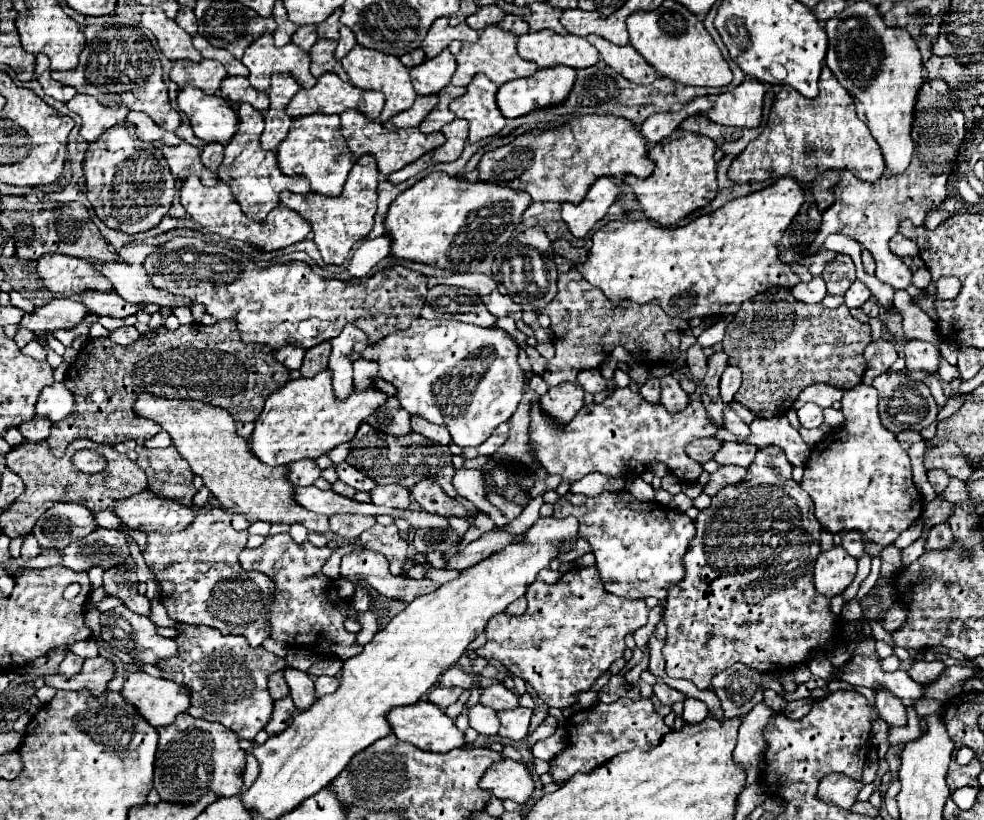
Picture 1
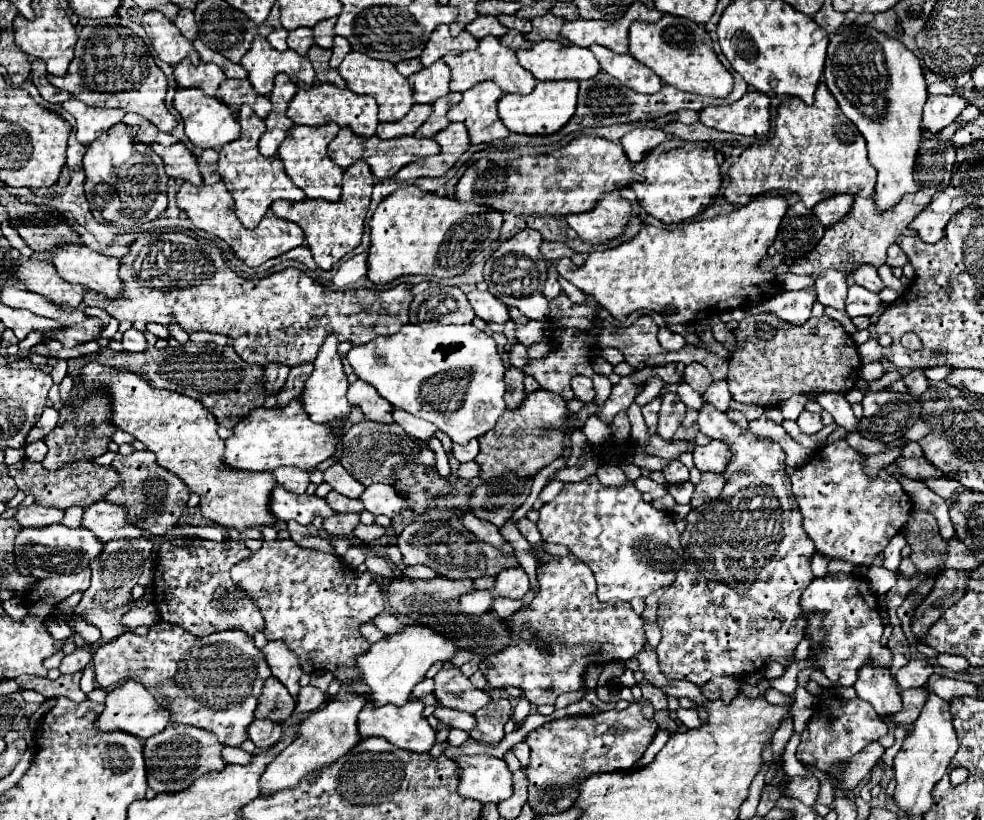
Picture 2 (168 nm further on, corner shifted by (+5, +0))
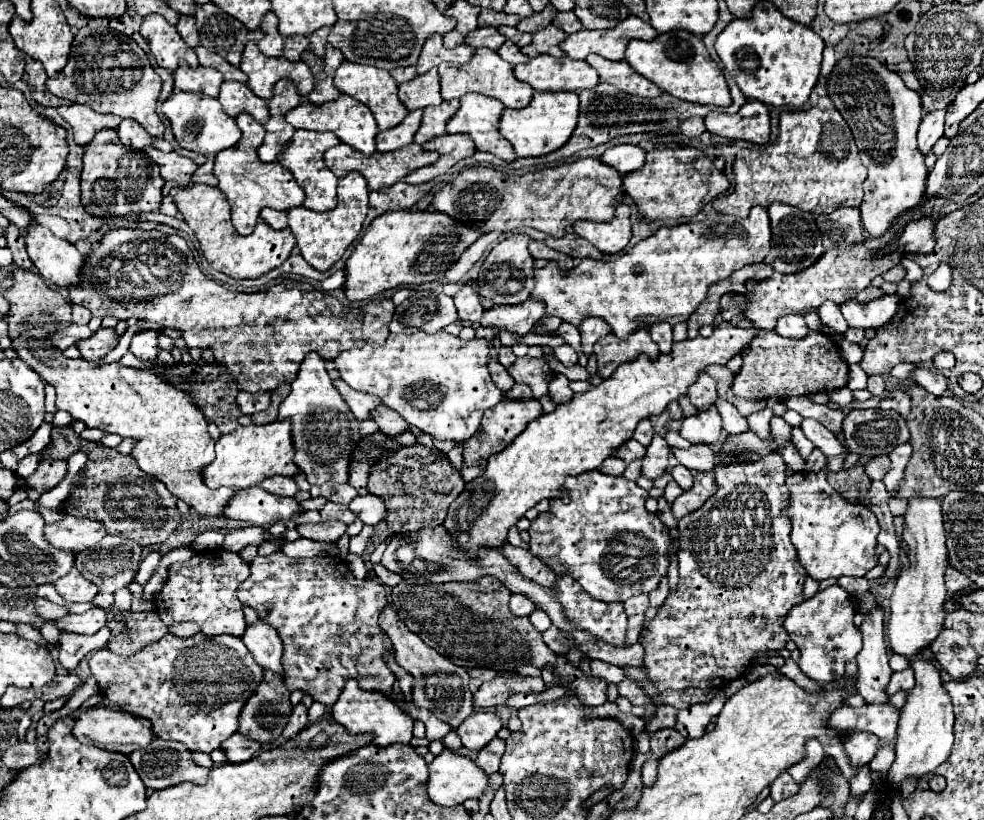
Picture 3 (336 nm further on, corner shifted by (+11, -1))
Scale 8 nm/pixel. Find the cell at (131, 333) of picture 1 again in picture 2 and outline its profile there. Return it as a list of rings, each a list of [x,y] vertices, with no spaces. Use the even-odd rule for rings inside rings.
[[[129,328],[129,330],[123,334],[123,346],[125,346],[127,352],[145,352],[145,350],[147,350],[145,334],[143,334],[141,330]]]

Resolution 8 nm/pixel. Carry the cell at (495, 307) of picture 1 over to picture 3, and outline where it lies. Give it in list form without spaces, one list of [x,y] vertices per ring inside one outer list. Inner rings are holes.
[[[469,285],[463,287],[453,299],[455,299],[455,307],[459,311],[459,319],[475,323],[475,321],[479,321],[485,315],[485,309],[481,307],[479,297],[473,291],[473,287],[469,287]]]

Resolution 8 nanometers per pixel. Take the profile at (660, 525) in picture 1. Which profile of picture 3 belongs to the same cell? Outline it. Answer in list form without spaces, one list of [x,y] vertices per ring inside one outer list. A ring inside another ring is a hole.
[[[587,471],[573,479],[569,479],[563,489],[561,497],[551,499],[551,509],[541,513],[537,519],[531,521],[529,527],[529,551],[543,559],[553,571],[557,569],[571,569],[571,575],[579,581],[579,585],[591,593],[593,599],[611,603],[611,601],[627,601],[633,595],[653,591],[659,581],[667,575],[669,567],[669,545],[671,537],[667,527],[659,521],[655,513],[645,509],[647,491],[641,489],[635,481],[625,477],[605,475],[601,471]]]

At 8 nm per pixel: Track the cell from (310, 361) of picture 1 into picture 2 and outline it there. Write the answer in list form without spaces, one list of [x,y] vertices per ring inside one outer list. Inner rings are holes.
[[[301,364],[301,366],[291,368],[285,386],[283,386],[281,392],[277,394],[277,406],[285,406],[285,404],[289,404],[291,400],[295,400],[297,396],[301,396],[303,384],[305,384],[305,380],[309,378],[311,370],[313,370],[313,364]]]

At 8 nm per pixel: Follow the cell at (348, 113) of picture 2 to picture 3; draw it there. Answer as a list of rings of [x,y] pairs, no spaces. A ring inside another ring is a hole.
[[[339,95],[335,101],[327,101],[323,105],[313,105],[307,99],[301,99],[301,103],[291,109],[285,119],[295,127],[295,129],[311,129],[311,131],[333,131],[343,143],[351,145],[353,149],[371,155],[375,151],[375,135],[379,133],[377,123],[373,119],[371,109],[367,105],[355,101],[349,95]]]

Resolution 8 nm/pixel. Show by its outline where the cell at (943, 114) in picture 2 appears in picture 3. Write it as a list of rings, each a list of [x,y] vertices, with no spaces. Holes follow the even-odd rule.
[[[937,109],[937,111],[929,111],[921,125],[919,125],[919,149],[921,153],[929,153],[931,147],[935,145],[935,141],[943,135],[943,125],[945,125],[945,109]]]

